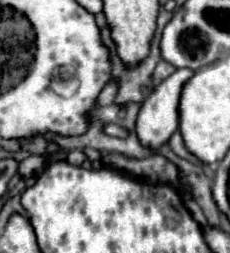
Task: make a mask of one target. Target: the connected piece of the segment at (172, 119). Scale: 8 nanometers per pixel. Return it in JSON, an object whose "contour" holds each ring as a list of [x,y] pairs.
{"contour":[[[180,68],[166,80],[158,84],[158,88],[142,102],[136,134],[146,148],[158,148],[170,140],[174,130],[178,128],[178,104],[182,86],[194,76],[190,68]]]}

